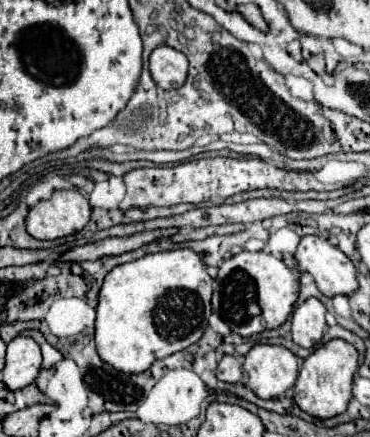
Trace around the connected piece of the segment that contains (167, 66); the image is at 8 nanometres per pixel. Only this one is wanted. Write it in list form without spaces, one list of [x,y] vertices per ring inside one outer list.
[[[159,45],[151,51],[149,71],[161,89],[181,87],[187,77],[187,57],[173,47]]]

